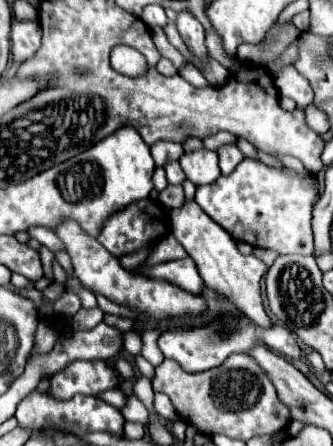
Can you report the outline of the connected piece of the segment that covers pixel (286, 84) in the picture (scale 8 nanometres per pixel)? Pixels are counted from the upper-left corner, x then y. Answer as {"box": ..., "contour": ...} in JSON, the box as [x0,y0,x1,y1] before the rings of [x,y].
{"box":[275,66,313,110],"contour":[[[293,66],[281,70],[279,76],[275,78],[275,84],[281,96],[293,98],[301,110],[305,110],[313,102],[313,90],[309,82]]]}

